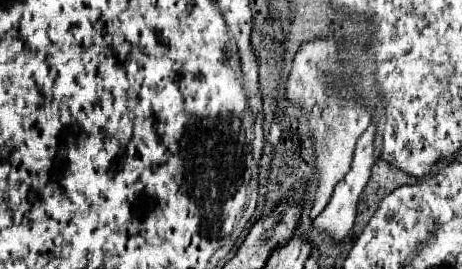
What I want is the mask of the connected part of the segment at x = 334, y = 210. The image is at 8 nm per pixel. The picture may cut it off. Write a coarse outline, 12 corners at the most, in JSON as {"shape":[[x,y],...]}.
{"shape":[[372,123],[358,139],[348,175],[314,227],[336,243],[348,237],[374,165]]}

